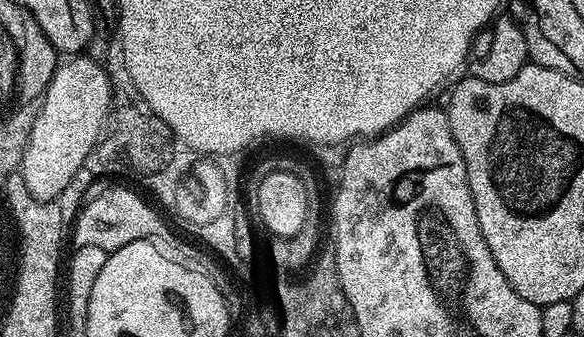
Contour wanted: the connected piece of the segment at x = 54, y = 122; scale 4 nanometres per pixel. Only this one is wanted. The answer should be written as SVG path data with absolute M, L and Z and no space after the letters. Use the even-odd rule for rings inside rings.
M87 55L72 56L56 69L41 100L42 105L36 123L33 124L28 146L25 147L21 172L25 187L35 201L58 202L61 191L65 191L69 179L73 179L73 175L77 175L77 171L84 168L86 157L93 152L104 136L105 126L113 113L111 76L100 62L98 65L97 62L90 61Z

